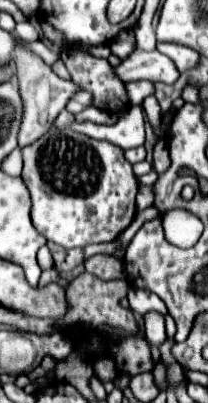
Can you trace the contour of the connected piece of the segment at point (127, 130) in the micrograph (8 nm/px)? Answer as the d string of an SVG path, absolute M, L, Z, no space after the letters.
M130 107L126 117L120 117L116 125L94 125L94 123L72 123L72 129L92 137L92 139L106 139L122 149L134 149L144 145L144 117L142 107Z

